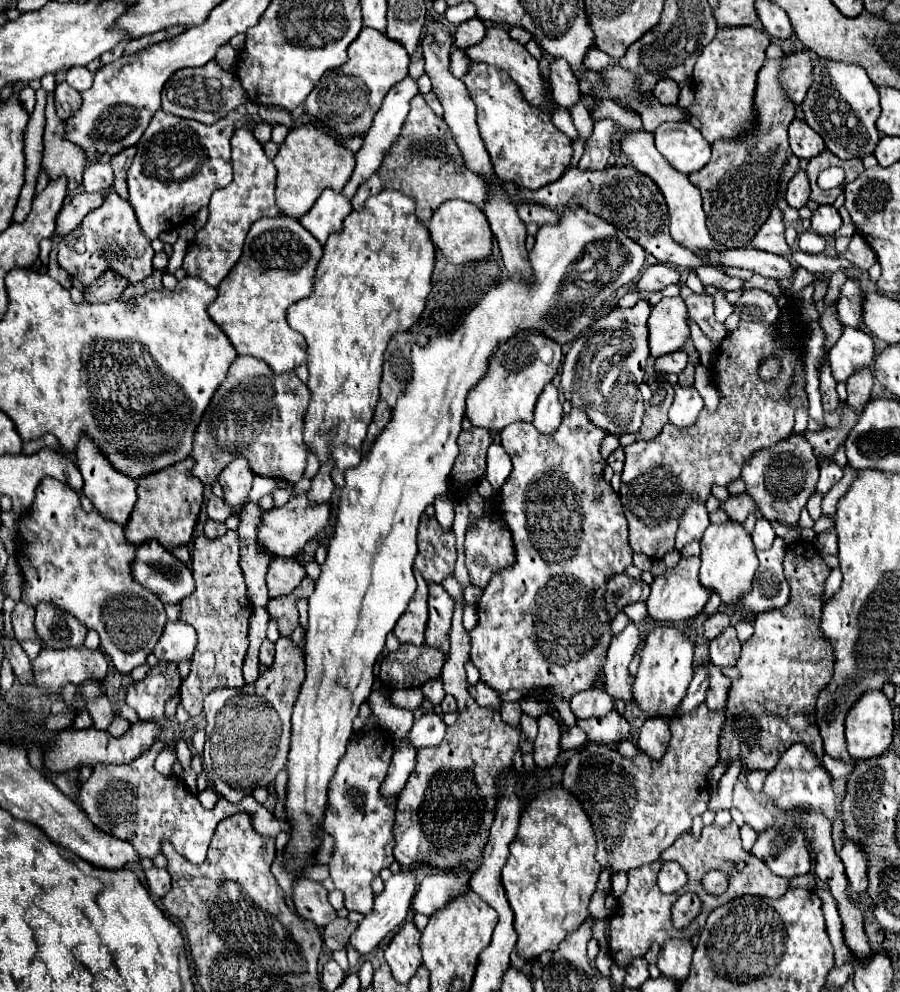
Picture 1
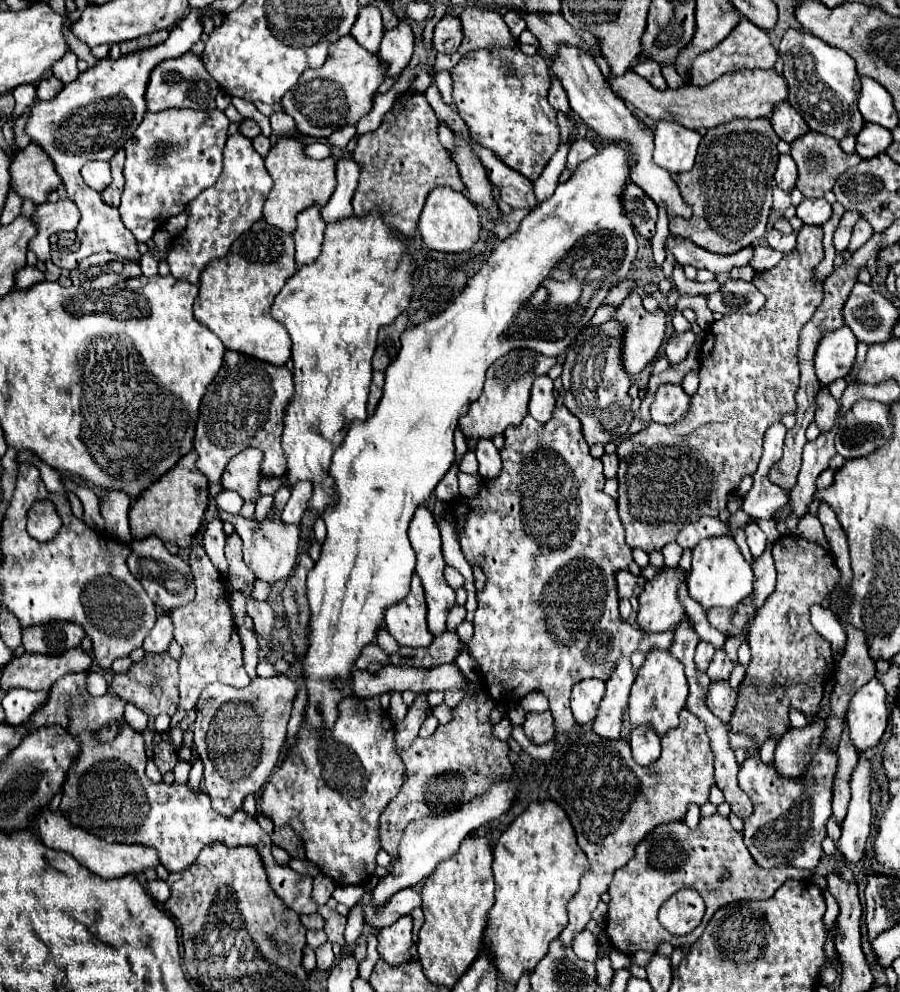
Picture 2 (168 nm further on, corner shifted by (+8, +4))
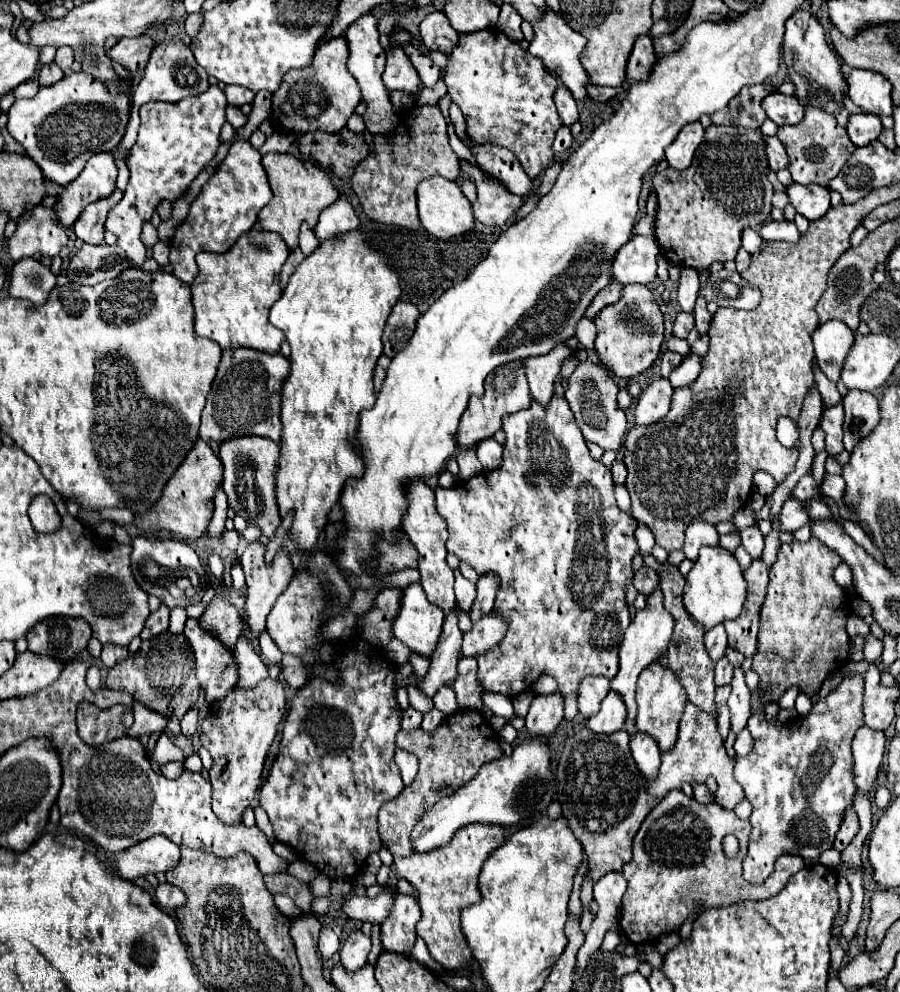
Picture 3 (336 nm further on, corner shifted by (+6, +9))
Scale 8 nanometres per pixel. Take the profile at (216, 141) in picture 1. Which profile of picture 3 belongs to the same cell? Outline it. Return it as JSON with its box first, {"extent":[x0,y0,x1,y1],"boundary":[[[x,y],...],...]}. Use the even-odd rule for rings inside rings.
{"extent":[105,87,227,267],"boundary":[[[209,87],[203,95],[197,97],[187,97],[181,99],[177,103],[145,103],[139,109],[141,115],[141,127],[139,127],[139,135],[135,145],[131,147],[131,155],[127,157],[127,167],[131,171],[131,179],[127,183],[125,195],[123,199],[109,211],[109,217],[105,221],[105,229],[117,235],[117,245],[125,251],[127,259],[135,265],[141,267],[145,261],[145,245],[141,243],[139,235],[141,235],[141,227],[145,221],[151,221],[157,205],[161,201],[171,201],[175,203],[177,199],[181,199],[189,185],[197,179],[197,175],[209,167],[209,163],[215,159],[217,149],[219,149],[219,131],[225,123],[225,109],[227,109],[227,99],[225,93],[219,87]]]}

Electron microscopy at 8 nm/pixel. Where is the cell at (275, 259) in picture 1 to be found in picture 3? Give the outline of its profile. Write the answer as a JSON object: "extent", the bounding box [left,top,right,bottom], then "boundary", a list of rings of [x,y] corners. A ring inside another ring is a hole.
{"extent":[191,225,289,353],"boundary":[[[255,225],[251,231],[243,233],[227,253],[199,253],[197,255],[199,275],[195,277],[195,281],[191,285],[197,335],[217,341],[221,345],[221,349],[247,347],[247,349],[255,349],[255,351],[277,353],[281,349],[281,343],[285,341],[285,333],[279,331],[277,327],[273,327],[269,323],[267,315],[269,315],[271,305],[281,297],[279,271],[281,271],[287,255],[289,255],[289,247],[285,245],[285,241],[273,231],[263,231],[259,225]]]}

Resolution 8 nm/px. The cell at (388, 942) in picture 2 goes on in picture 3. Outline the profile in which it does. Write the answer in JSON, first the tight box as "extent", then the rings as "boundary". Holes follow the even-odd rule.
{"extent":[381,893,421,955],"boundary":[[[399,893],[399,899],[395,899],[395,911],[391,911],[391,919],[381,923],[383,949],[409,955],[417,939],[415,925],[419,919],[421,919],[421,911],[417,901],[409,895]]]}

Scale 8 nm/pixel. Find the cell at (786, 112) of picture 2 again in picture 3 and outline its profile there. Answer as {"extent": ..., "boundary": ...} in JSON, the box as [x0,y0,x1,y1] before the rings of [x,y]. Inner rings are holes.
{"extent":[763,91,805,125],"boundary":[[[777,91],[763,99],[763,109],[767,117],[777,125],[797,125],[803,121],[805,115],[803,105],[795,97],[781,95]]]}

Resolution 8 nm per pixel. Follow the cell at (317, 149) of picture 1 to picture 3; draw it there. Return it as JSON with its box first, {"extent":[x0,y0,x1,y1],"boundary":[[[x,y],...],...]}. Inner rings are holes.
{"extent":[259,153,339,249],"boundary":[[[289,153],[263,155],[263,167],[267,171],[269,185],[273,189],[273,199],[261,209],[259,223],[265,231],[279,233],[283,237],[283,241],[293,249],[297,243],[297,237],[299,237],[301,223],[315,227],[319,213],[339,197],[339,191],[333,185],[329,173],[321,165],[301,161]]]}

